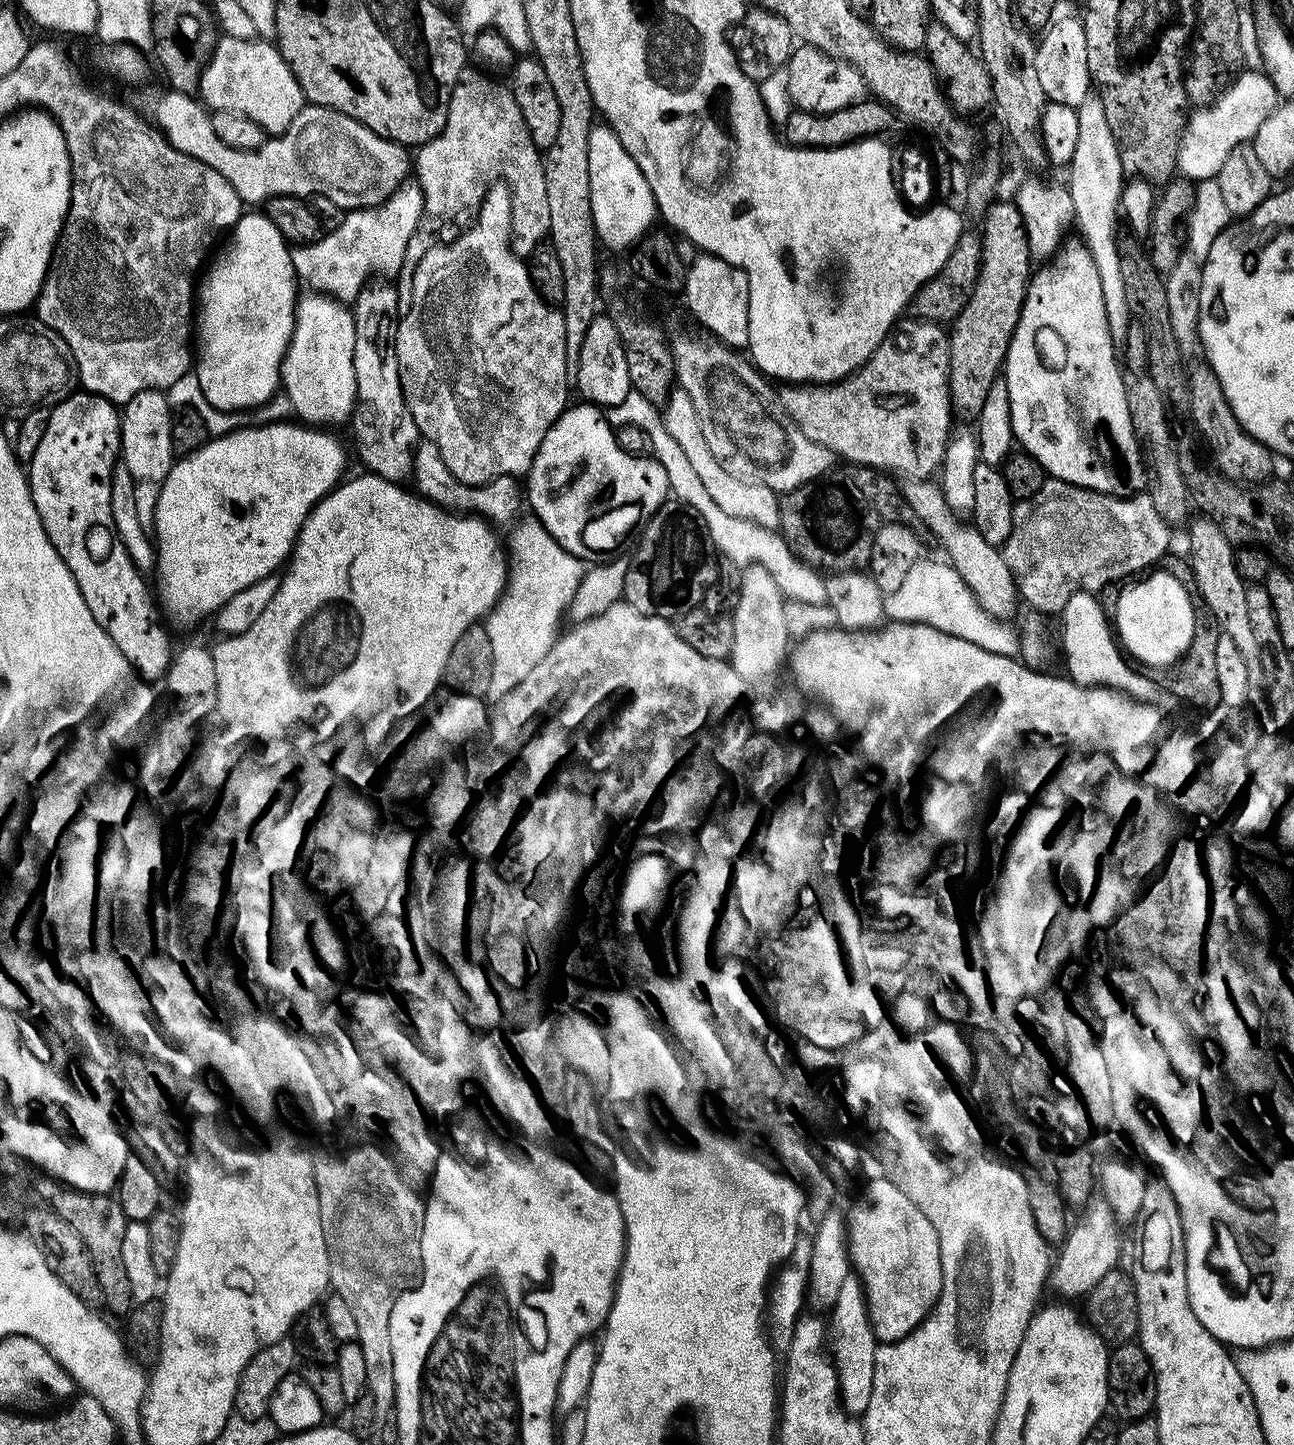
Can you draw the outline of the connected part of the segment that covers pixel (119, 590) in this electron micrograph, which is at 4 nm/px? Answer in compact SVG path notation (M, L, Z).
M77 390L72 395L66 397L62 403L55 405L51 409L49 421L46 425L46 432L43 434L37 450L34 451L32 460L26 464L28 488L32 492L32 501L38 510L38 518L42 522L42 526L54 546L54 550L58 550L62 562L66 562L66 566L70 570L74 582L78 582L78 590L82 594L82 598L86 598L86 606L90 610L90 614L94 614L94 622L98 622L98 626L102 626L102 630L106 630L106 634L110 634L110 642L114 642L114 646L118 646L118 650L122 650L122 658L126 658L126 662L132 664L142 680L149 682L157 682L156 680L163 681L168 675L168 667L171 666L174 655L172 640L168 637L167 630L164 629L165 621L162 619L162 612L158 607L157 601L155 599L148 600L148 592L144 589L145 577L136 571L130 554L126 554L126 546L122 546L122 542L114 530L114 514L110 514L110 482L118 463L119 454L120 412L117 405L113 404L111 400L107 400L105 396L96 396L93 392Z

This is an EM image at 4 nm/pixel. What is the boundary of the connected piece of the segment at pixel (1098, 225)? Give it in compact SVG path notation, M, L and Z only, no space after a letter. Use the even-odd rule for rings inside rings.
M1090 92L1084 98L1084 102L1077 108L1078 112L1078 141L1077 149L1074 150L1074 158L1068 165L1070 171L1070 185L1068 191L1071 194L1072 209L1075 223L1080 228L1079 235L1087 249L1091 251L1094 264L1098 269L1098 276L1102 281L1102 296L1106 305L1107 326L1110 327L1111 341L1117 350L1123 349L1126 342L1126 334L1132 327L1132 315L1129 303L1126 301L1126 289L1123 285L1121 258L1118 257L1116 238L1118 229L1116 224L1120 222L1120 205L1123 185L1126 173L1121 164L1120 148L1111 133L1110 124L1106 119L1105 107L1102 106L1101 98L1097 93Z

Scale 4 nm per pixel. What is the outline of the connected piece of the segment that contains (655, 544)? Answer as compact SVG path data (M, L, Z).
M668 498L657 512L649 517L643 525L643 530L644 533L641 534L632 556L629 555L628 558L623 599L647 616L679 618L683 612L689 612L697 607L704 599L704 591L718 580L717 555L709 540L707 526L702 514L694 506L677 498Z

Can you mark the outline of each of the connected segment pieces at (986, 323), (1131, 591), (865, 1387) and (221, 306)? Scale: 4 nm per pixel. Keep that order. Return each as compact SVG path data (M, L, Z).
M1011 199L989 203L983 209L984 230L979 233L981 241L980 272L973 293L965 308L961 310L950 324L948 345L950 346L950 362L948 363L948 393L952 399L952 407L957 413L965 412L970 418L976 418L982 410L982 404L1001 375L1006 358L1006 350L1010 346L1010 338L1018 326L1018 318L1022 314L1022 302L1026 298L1028 281L1034 271L1034 257L1028 251L1028 235L1022 222L1022 214L1016 209Z
M1156 572L1148 578L1126 587L1118 596L1116 616L1114 612L1114 628L1123 649L1140 662L1159 670L1175 664L1184 655L1186 649L1195 641L1196 614L1192 600L1185 586L1168 572Z
M849 1274L838 1291L838 1298L830 1307L830 1355L840 1374L840 1398L844 1408L853 1416L863 1417L866 1406L870 1406L870 1390L874 1390L874 1354L878 1343L864 1297L860 1277Z
M245 211L240 219L232 225L227 233L227 236L229 235L228 245L217 254L216 261L212 265L210 265L211 263L207 265L207 268L209 267L208 277L201 284L199 281L198 291L194 296L194 371L198 378L198 386L202 386L202 394L206 394L206 402L210 402L210 406L220 408L223 412L251 410L257 408L259 404L264 404L271 396L277 395L278 389L281 387L280 363L284 361L284 355L288 349L288 343L292 340L292 331L296 325L298 277L292 265L292 248L278 230L278 226L274 226L274 222L270 222L270 218L265 216L263 211L248 211Z

